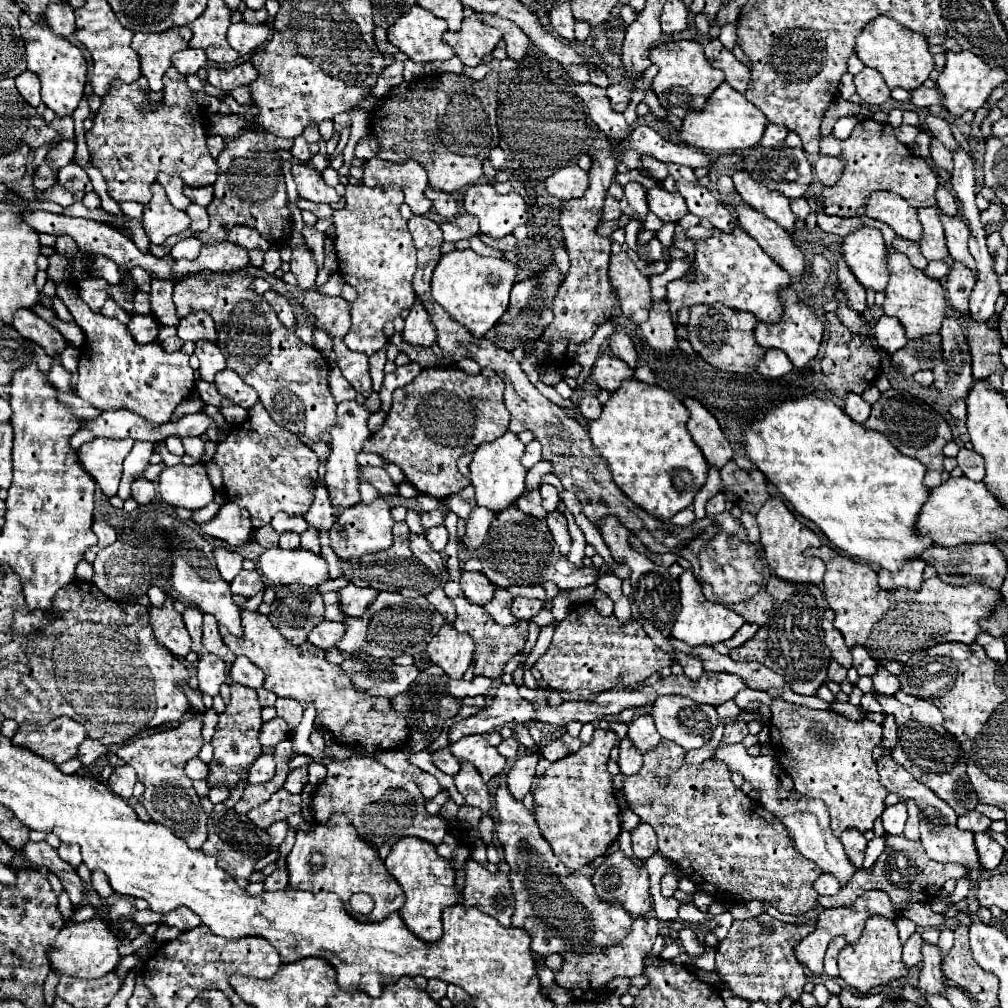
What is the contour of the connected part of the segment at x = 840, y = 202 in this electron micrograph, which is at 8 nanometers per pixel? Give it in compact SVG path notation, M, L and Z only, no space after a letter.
M863 118L847 140L837 140L833 136L821 138L821 154L845 156L845 170L839 182L831 188L823 188L821 204L825 214L835 214L841 218L863 216L865 202L873 190L891 190L903 196L911 206L933 206L935 190L939 186L937 174L931 170L925 158L911 154L911 150L895 138L893 126L875 122L873 118Z

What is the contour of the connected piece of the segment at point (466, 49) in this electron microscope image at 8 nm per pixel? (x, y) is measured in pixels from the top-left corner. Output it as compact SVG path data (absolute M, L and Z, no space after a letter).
M471 14L463 20L461 30L443 34L443 40L455 48L459 60L465 66L477 66L485 54L491 54L497 42L503 38L501 30L485 24L479 14Z

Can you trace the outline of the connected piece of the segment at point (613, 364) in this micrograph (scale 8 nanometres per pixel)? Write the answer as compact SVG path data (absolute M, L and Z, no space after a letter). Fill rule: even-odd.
M599 356L593 366L593 376L597 384L609 392L615 392L617 386L621 386L623 380L633 378L633 374L635 370L615 356Z

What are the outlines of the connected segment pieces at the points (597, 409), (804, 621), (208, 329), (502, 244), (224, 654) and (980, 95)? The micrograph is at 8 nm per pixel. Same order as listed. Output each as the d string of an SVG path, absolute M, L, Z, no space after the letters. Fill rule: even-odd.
M583 396L579 400L579 410L589 420L595 420L595 418L601 416L601 404L599 404L597 396Z
M771 576L767 582L767 592L773 594L773 612L769 622L759 628L759 634L753 636L745 646L739 646L729 656L733 660L751 662L757 660L771 670L777 670L791 684L797 694L815 694L817 688L827 680L827 666L831 662L829 648L821 638L821 620L827 610L827 600L819 584L787 582L777 576Z
M199 310L199 312L191 312L187 314L185 318L181 318L179 322L179 332L177 336L181 340L191 340L191 342L197 342L201 338L209 338L211 342L215 342L215 324L213 324L213 318L211 314Z
M513 234L505 236L505 238L501 238L501 240L495 240L495 238L491 238L491 236L481 236L481 240L483 240L483 244L491 246L491 248L495 248L495 250L501 250L501 252L515 250L515 246L517 246L517 240L515 240Z
M205 614L205 620L203 620L203 646L205 646L207 652L217 654L227 666L233 664L235 654L229 652L227 646L223 644L221 634L219 634L219 630L217 630L217 620L215 620L211 614Z
M961 50L961 52L947 52L947 64L937 80L937 86L939 90L943 92L943 98L945 98L945 108L955 114L955 116L961 116L965 110L977 110L985 104L985 100L989 98L989 94L1001 86L1003 82L1007 82L1007 70L1003 66L999 68L993 68L989 66L981 56L973 54L971 50Z

